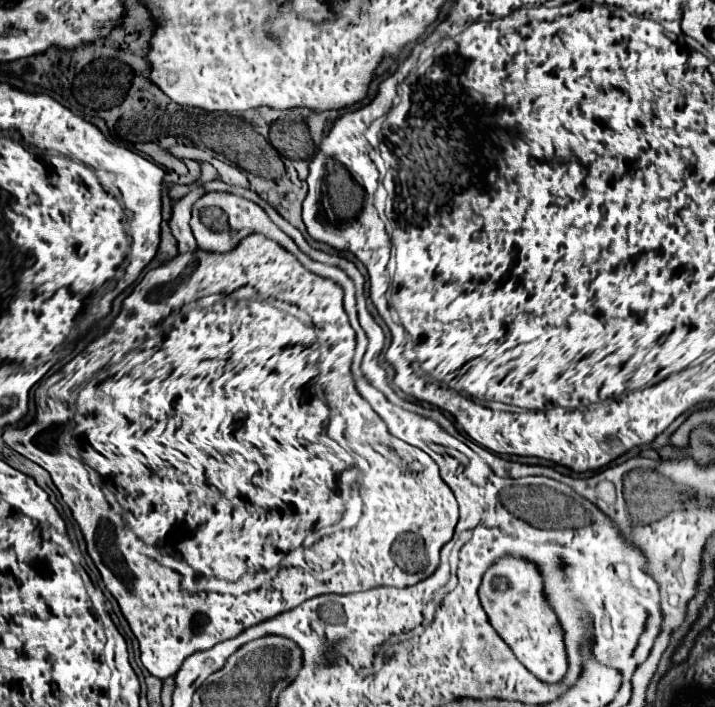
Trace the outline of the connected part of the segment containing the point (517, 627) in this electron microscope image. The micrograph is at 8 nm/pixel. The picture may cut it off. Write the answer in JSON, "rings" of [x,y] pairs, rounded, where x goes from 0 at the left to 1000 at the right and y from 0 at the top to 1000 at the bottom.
{"rings":[[[727,785],[697,788],[680,805],[669,844],[685,884],[697,893],[697,898],[702,898],[702,907],[744,955],[764,966],[780,966],[789,960],[794,948],[789,893],[764,847],[761,822],[750,796]]]}

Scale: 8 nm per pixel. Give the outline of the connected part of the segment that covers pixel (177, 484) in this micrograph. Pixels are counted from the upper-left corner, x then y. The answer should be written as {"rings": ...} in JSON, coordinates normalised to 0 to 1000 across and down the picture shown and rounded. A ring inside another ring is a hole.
{"rings":[[[352,330],[352,332],[347,332],[347,335],[341,335],[341,338],[338,338],[338,344],[333,344],[333,347],[327,347],[327,349],[324,349],[324,352],[322,352],[322,355],[316,355],[316,358],[297,358],[297,355],[283,355],[283,352],[277,352],[277,355],[263,355],[263,358],[249,358],[249,361],[246,361],[246,364],[241,364],[241,366],[238,366],[238,369],[232,369],[232,372],[227,372],[227,375],[224,375],[224,378],[218,378],[218,380],[213,380],[213,383],[204,383],[204,386],[201,386],[201,389],[199,389],[199,392],[196,392],[196,395],[193,395],[193,400],[190,400],[190,403],[187,403],[187,406],[185,406],[185,409],[182,409],[182,414],[179,414],[179,417],[176,417],[176,420],[173,420],[173,426],[171,426],[171,437],[168,437],[168,443],[165,443],[165,446],[162,446],[162,448],[159,448],[159,454],[157,454],[157,457],[154,457],[154,463],[152,463],[152,464],[151,464],[151,467],[150,467],[150,468],[148,468],[148,470],[145,470],[145,471],[144,471],[144,472],[143,472],[143,474],[137,474],[137,475],[136,475],[136,477],[134,477],[134,478],[133,478],[133,479],[131,479],[131,481],[130,481],[130,482],[129,482],[129,484],[127,484],[127,485],[126,485],[126,487],[124,487],[124,488],[123,488],[123,489],[122,489],[122,492],[120,492],[120,494],[119,494],[119,495],[117,495],[117,496],[116,496],[116,498],[113,498],[113,499],[112,499],[112,501],[109,501],[109,502],[106,502],[106,504],[105,504],[105,505],[103,505],[103,506],[102,506],[102,508],[101,508],[101,509],[99,509],[99,511],[98,511],[98,512],[95,512],[95,513],[94,513],[94,515],[91,515],[91,516],[90,516],[90,530],[91,530],[91,532],[90,532],[90,536],[88,536],[88,537],[85,537],[85,539],[83,539],[83,540],[81,540],[81,542],[80,542],[80,543],[77,543],[77,545],[76,545],[76,546],[74,546],[74,547],[73,547],[73,549],[71,549],[71,557],[73,557],[73,560],[74,560],[74,562],[76,562],[76,564],[77,564],[77,567],[80,567],[80,569],[83,569],[83,570],[76,570],[76,573],[73,573],[73,576],[67,576],[67,570],[62,570],[62,573],[53,573],[53,579],[50,579],[50,593],[48,593],[48,595],[45,595],[45,598],[42,598],[42,601],[36,601],[36,604],[28,604],[28,607],[11,607],[11,610],[8,610],[8,612],[6,612],[6,624],[8,624],[8,627],[11,627],[11,629],[14,629],[14,632],[17,632],[17,635],[20,635],[20,638],[25,638],[25,641],[28,641],[28,644],[31,644],[31,646],[36,646],[36,649],[42,649],[42,652],[48,652],[48,655],[53,655],[53,658],[56,658],[56,661],[62,661],[62,663],[64,663],[64,666],[67,666],[67,669],[70,669],[70,672],[73,672],[73,680],[76,680],[76,686],[78,686],[78,689],[81,689],[81,694],[84,694],[84,700],[87,700],[87,706],[90,706],[90,711],[92,711],[92,714],[95,714],[95,717],[98,717],[98,720],[101,720],[101,728],[103,728],[103,734],[106,734],[106,740],[109,740],[109,745],[112,745],[112,751],[115,751],[115,757],[117,757],[117,765],[120,765],[120,779],[123,779],[123,785],[126,785],[126,788],[129,788],[129,793],[131,793],[131,799],[134,799],[134,805],[137,805],[137,808],[140,808],[140,813],[143,813],[143,822],[145,822],[145,827],[147,827],[147,829],[148,829],[148,830],[150,830],[150,833],[151,833],[151,835],[152,835],[152,836],[154,836],[154,839],[157,839],[157,842],[159,842],[159,847],[162,847],[162,850],[165,850],[165,856],[168,856],[168,861],[171,861],[171,870],[173,870],[173,873],[176,873],[176,878],[179,878],[179,884],[182,884],[182,890],[185,890],[185,895],[187,895],[187,898],[190,898],[190,904],[193,904],[193,909],[196,909],[196,932],[199,932],[199,941],[201,941],[201,943],[204,943],[204,946],[207,946],[207,949],[210,949],[210,955],[215,955],[215,958],[221,958],[221,960],[235,960],[235,958],[241,958],[241,955],[246,955],[246,949],[249,949],[249,946],[252,946],[252,941],[255,941],[255,938],[257,938],[257,932],[260,932],[260,929],[266,929],[266,926],[271,926],[271,924],[277,924],[277,921],[288,921],[288,918],[294,918],[294,915],[299,915],[299,912],[302,912],[302,909],[308,909],[308,907],[316,907],[316,904],[327,904],[327,901],[319,901],[319,898],[333,898],[333,895],[338,895],[338,893],[341,893],[341,890],[347,890],[347,887],[355,887],[355,884],[361,884],[361,881],[366,881],[366,878],[375,878],[375,876],[380,876],[380,873],[386,873],[386,870],[392,870],[392,867],[397,867],[397,864],[406,864],[406,861],[408,861],[408,859],[417,859],[417,856],[420,856],[420,853],[425,853],[425,850],[428,850],[428,847],[434,847],[434,846],[438,846],[438,844],[441,844],[441,843],[445,843],[445,842],[453,842],[453,839],[473,839],[473,842],[484,842],[484,839],[498,839],[498,836],[515,836],[515,833],[523,833],[523,830],[531,830],[531,827],[534,827],[534,830],[537,830],[537,827],[540,827],[540,830],[557,830],[557,833],[565,833],[565,830],[576,830],[576,827],[582,827],[582,825],[587,825],[587,822],[593,822],[593,819],[599,819],[599,816],[601,816],[601,813],[604,813],[604,810],[607,810],[607,808],[610,808],[610,805],[613,805],[613,799],[615,799],[615,777],[618,777],[618,774],[621,774],[621,771],[624,771],[624,768],[627,768],[627,765],[629,765],[629,762],[632,762],[632,757],[635,757],[635,745],[638,745],[638,737],[641,737],[641,711],[638,711],[638,703],[635,703],[635,697],[632,697],[632,694],[629,694],[629,689],[627,689],[627,686],[624,686],[624,683],[621,683],[621,680],[618,680],[618,675],[615,675],[615,669],[613,669],[613,658],[610,658],[610,655],[607,655],[607,652],[604,652],[604,646],[599,646],[599,644],[596,644],[596,641],[593,641],[593,638],[587,638],[587,635],[582,635],[582,632],[579,632],[579,631],[576,631],[576,629],[573,629],[573,628],[571,628],[571,627],[568,627],[568,625],[565,625],[565,624],[562,624],[562,622],[559,622],[559,621],[557,621],[557,620],[554,620],[554,618],[551,618],[551,617],[550,617],[550,615],[547,615],[547,614],[545,614],[545,611],[544,611],[544,610],[543,610],[543,605],[541,605],[541,603],[540,603],[540,600],[538,600],[538,598],[537,598],[537,595],[534,595],[534,593],[533,593],[533,591],[531,591],[531,590],[530,590],[530,587],[529,587],[529,586],[527,586],[527,584],[526,584],[526,583],[524,583],[524,581],[523,581],[523,580],[522,580],[522,579],[520,579],[520,576],[517,576],[517,571],[516,571],[516,570],[512,570],[512,569],[510,569],[510,564],[509,564],[509,563],[508,563],[508,562],[506,562],[506,560],[505,560],[505,559],[503,559],[503,557],[502,557],[502,554],[501,554],[501,553],[499,553],[499,550],[498,550],[498,547],[497,547],[497,542],[495,542],[495,539],[494,539],[494,535],[492,535],[492,529],[491,529],[491,525],[490,525],[490,522],[491,522],[491,515],[492,515],[492,505],[494,505],[494,504],[495,504],[495,488],[498,488],[498,482],[495,482],[495,465],[492,465],[492,463],[490,463],[490,457],[487,457],[487,448],[484,448],[484,443],[481,443],[481,434],[478,434],[478,409],[476,409],[476,406],[473,406],[473,403],[470,403],[470,400],[467,400],[467,397],[462,397],[462,395],[453,395],[453,392],[448,392],[448,389],[439,389],[439,386],[434,386],[434,383],[431,383],[431,380],[428,380],[428,378],[425,378],[425,375],[422,375],[422,372],[420,372],[420,369],[417,369],[417,366],[414,366],[414,364],[411,364],[411,361],[408,361],[408,358],[406,358],[406,355],[400,355],[400,352],[397,352],[397,349],[392,349],[392,347],[389,347],[389,344],[386,344],[386,341],[380,341],[380,338],[375,338],[375,335],[369,335],[369,332],[364,332],[364,330]],[[285,417],[306,417],[306,419],[308,419],[308,420],[310,420],[310,426],[302,426],[302,429],[299,429],[299,431],[297,431],[297,434],[285,434],[285,436],[277,436],[277,437],[273,437],[273,436],[274,436],[274,434],[271,434],[271,436],[270,436],[270,434],[267,434],[267,431],[264,431],[264,430],[263,430],[263,431],[260,431],[260,433],[259,433],[259,434],[257,434],[257,436],[256,436],[256,437],[255,437],[255,438],[253,438],[253,441],[252,441],[252,443],[250,443],[250,444],[249,444],[249,446],[245,446],[245,447],[242,447],[242,451],[241,451],[241,465],[238,465],[238,468],[235,468],[235,471],[232,471],[232,474],[229,474],[229,482],[227,482],[227,488],[224,488],[224,491],[221,491],[221,494],[218,494],[218,499],[210,499],[210,502],[206,502],[206,496],[204,496],[204,494],[201,494],[201,491],[196,491],[196,494],[187,494],[187,491],[190,491],[190,488],[193,488],[193,485],[196,485],[196,482],[199,482],[199,479],[201,479],[201,474],[204,474],[204,468],[207,468],[207,465],[213,465],[213,463],[215,463],[215,460],[218,460],[218,454],[224,454],[224,451],[215,451],[215,454],[213,454],[213,448],[229,448],[229,446],[235,446],[235,443],[238,443],[238,440],[252,440],[252,434],[255,434],[255,429],[260,429],[260,426],[277,426],[277,423],[280,423],[280,420],[285,420]],[[218,420],[232,420],[232,423],[221,423],[221,426],[218,426],[218,429],[215,429],[215,443],[213,443],[213,433],[211,433],[211,431],[213,431],[213,430],[211,430],[211,427],[203,427],[203,423],[218,423]],[[322,420],[330,420],[330,421],[331,421],[331,423],[330,423],[330,424],[331,424],[331,426],[330,426],[330,429],[319,429],[319,431],[316,431],[316,429],[313,429],[313,424],[316,424],[316,423],[319,423],[319,421],[322,421]],[[145,516],[154,516],[154,519],[151,519],[151,533],[148,533],[148,536],[145,536],[145,539],[140,539],[140,542],[134,542],[134,539],[131,539],[131,536],[127,536],[127,535],[129,535],[129,533],[130,533],[130,532],[131,532],[131,530],[133,530],[133,529],[136,529],[136,528],[137,528],[137,526],[140,526],[140,522],[143,522],[143,519],[145,519]],[[428,519],[439,519],[439,533],[434,533],[434,530],[428,530],[428,536],[422,536],[422,533],[425,533],[425,530],[422,530],[422,525],[428,525]],[[101,584],[103,584],[103,598],[106,598],[106,601],[103,601],[103,621],[109,621],[109,632],[112,632],[112,649],[103,649],[103,646],[101,646],[101,644],[95,644],[95,638],[92,638],[92,629],[90,629],[90,627],[87,627],[87,610],[92,610],[92,598],[98,598],[98,587],[101,587]],[[204,618],[218,618],[218,632],[204,632]],[[492,649],[494,649],[494,656],[495,656],[495,661],[497,661],[497,662],[498,662],[498,663],[499,663],[499,666],[501,666],[501,675],[502,675],[502,673],[503,673],[503,669],[505,669],[505,666],[506,666],[506,675],[503,675],[503,678],[501,678],[501,682],[499,682],[499,686],[498,686],[498,689],[497,689],[497,690],[495,690],[495,692],[497,692],[497,694],[498,694],[498,696],[499,696],[499,699],[501,699],[501,700],[502,700],[502,696],[501,696],[501,683],[503,683],[503,700],[506,700],[506,706],[509,706],[509,728],[506,728],[506,734],[503,734],[503,740],[501,740],[501,743],[498,743],[498,745],[495,745],[495,748],[490,748],[490,751],[473,751],[473,754],[470,754],[470,752],[469,752],[469,754],[464,754],[464,755],[462,755],[462,757],[457,757],[457,755],[460,755],[460,751],[459,751],[459,750],[448,750],[448,748],[450,748],[450,745],[452,745],[452,744],[453,744],[453,745],[456,745],[456,744],[466,744],[466,743],[470,743],[470,741],[473,741],[473,740],[474,740],[474,738],[476,738],[476,737],[477,737],[477,736],[478,736],[478,731],[481,731],[481,721],[483,721],[483,714],[484,714],[484,713],[485,713],[485,711],[487,711],[487,710],[491,710],[491,709],[494,709],[494,707],[495,707],[495,706],[497,706],[497,700],[495,700],[495,697],[492,697],[492,693],[491,693],[491,692],[490,692],[490,689],[491,689],[491,687],[492,687],[492,686],[494,686],[494,685],[497,685],[497,683],[498,683],[498,680],[499,680],[499,673],[498,673],[498,672],[497,672],[497,670],[495,670],[495,666],[492,666]],[[313,655],[355,655],[355,658],[361,658],[361,709],[344,709],[344,697],[350,697],[350,694],[352,694],[352,706],[355,706],[355,700],[358,700],[358,692],[355,692],[355,689],[347,689],[347,683],[350,683],[350,680],[347,680],[347,678],[341,678],[341,661],[316,661],[316,658],[313,658]],[[141,685],[143,685],[143,686],[148,686],[148,689],[151,689],[151,692],[154,692],[154,694],[157,694],[157,697],[159,697],[159,703],[162,703],[162,709],[165,709],[165,714],[168,714],[168,717],[171,717],[171,720],[173,720],[173,728],[171,728],[171,720],[168,720],[168,717],[165,717],[165,714],[162,714],[162,711],[159,711],[159,709],[157,709],[157,706],[151,706],[151,703],[148,703],[148,697],[145,697],[145,694],[143,694],[143,687],[140,687],[140,686],[141,686]],[[197,765],[199,765],[199,768],[204,768],[204,771],[221,771],[221,774],[232,774],[232,777],[238,777],[238,779],[246,779],[246,782],[249,782],[249,785],[252,785],[252,788],[255,788],[255,791],[257,791],[257,793],[260,793],[260,796],[263,796],[263,799],[266,799],[266,802],[269,802],[269,805],[271,805],[271,810],[274,810],[274,813],[283,813],[283,816],[288,816],[288,819],[294,819],[294,816],[305,816],[305,819],[336,819],[336,816],[338,816],[338,813],[341,813],[341,810],[347,810],[347,808],[352,808],[352,805],[389,805],[389,802],[392,802],[392,793],[394,793],[394,795],[393,795],[393,801],[394,801],[394,803],[397,803],[397,802],[400,802],[400,805],[392,805],[392,808],[389,808],[389,813],[386,813],[386,816],[383,816],[383,822],[380,822],[380,825],[372,825],[372,827],[369,827],[369,830],[366,830],[366,833],[358,833],[358,836],[352,836],[352,839],[344,839],[344,842],[336,842],[336,844],[324,844],[324,842],[322,842],[322,840],[320,840],[320,839],[302,839],[302,836],[294,836],[294,835],[292,835],[292,836],[288,836],[288,835],[285,835],[285,836],[278,836],[278,837],[277,837],[277,842],[271,842],[271,839],[255,839],[255,833],[252,833],[252,822],[255,822],[255,816],[252,816],[252,813],[249,813],[249,810],[246,810],[246,808],[241,808],[241,805],[235,805],[235,802],[229,802],[229,799],[224,799],[224,796],[221,796],[221,793],[218,793],[218,791],[213,791],[213,788],[204,788],[204,785],[199,785],[199,782],[193,782],[193,779],[190,779],[190,777],[187,777],[187,774],[185,774],[185,771],[183,771],[183,769],[187,769],[187,767],[197,767]]]}

